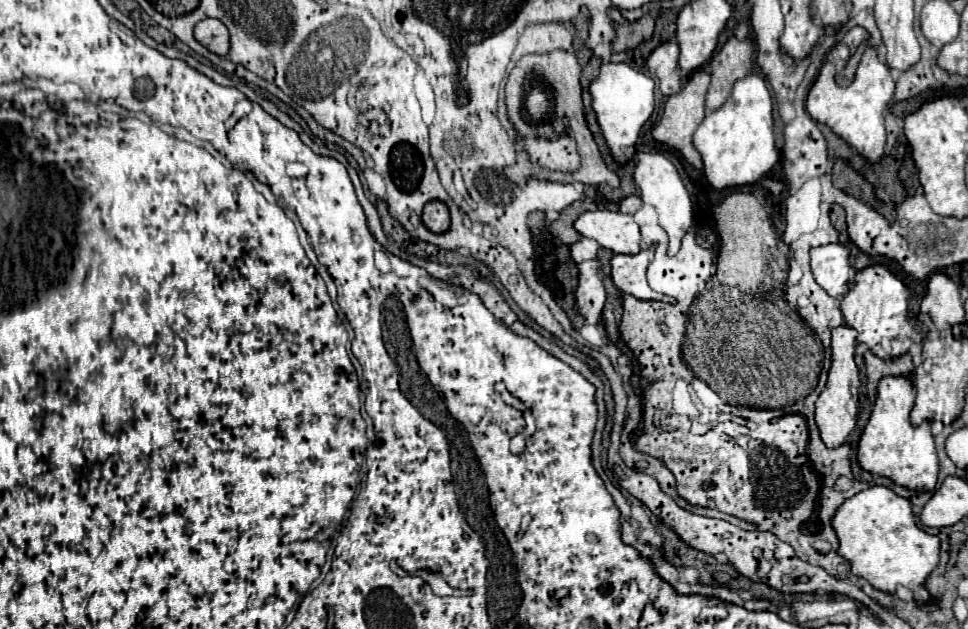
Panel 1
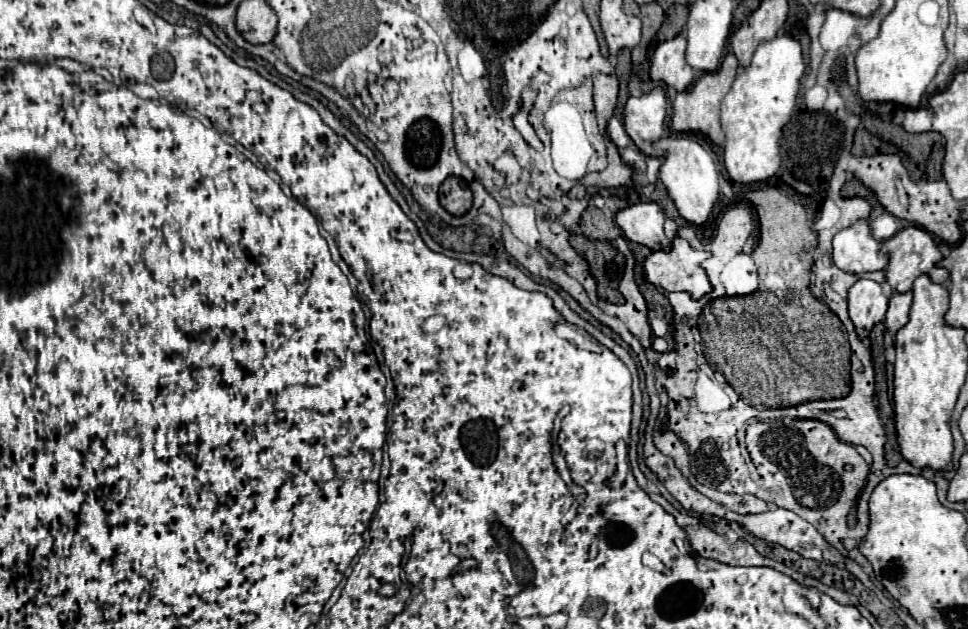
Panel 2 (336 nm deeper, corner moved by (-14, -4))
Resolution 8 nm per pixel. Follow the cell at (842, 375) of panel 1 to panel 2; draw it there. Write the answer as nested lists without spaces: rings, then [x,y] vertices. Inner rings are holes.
[[[859,278],[849,288],[849,316],[855,324],[859,338],[869,336],[871,328],[885,318],[889,306],[889,296],[879,282]]]

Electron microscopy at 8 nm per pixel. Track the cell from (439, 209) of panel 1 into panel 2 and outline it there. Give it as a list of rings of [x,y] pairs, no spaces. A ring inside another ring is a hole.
[[[449,176],[439,188],[441,206],[453,216],[463,216],[471,208],[471,190],[459,184],[459,178]]]

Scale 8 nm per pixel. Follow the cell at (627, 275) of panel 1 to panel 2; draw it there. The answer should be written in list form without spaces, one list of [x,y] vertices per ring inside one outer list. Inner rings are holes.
[[[677,236],[677,238],[673,238],[671,252],[653,252],[653,254],[647,256],[647,260],[645,260],[645,278],[651,284],[655,284],[657,288],[663,288],[667,292],[683,290],[683,292],[689,292],[693,296],[693,300],[699,300],[699,298],[703,298],[705,294],[709,294],[713,290],[705,270],[701,266],[701,262],[709,256],[711,256],[711,252],[693,250],[687,240]]]

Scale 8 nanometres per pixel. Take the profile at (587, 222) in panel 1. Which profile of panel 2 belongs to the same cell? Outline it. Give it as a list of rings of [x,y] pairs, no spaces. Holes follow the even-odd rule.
[[[639,202],[617,214],[617,224],[623,234],[652,251],[669,252],[672,241],[663,232],[665,214],[657,202]]]

